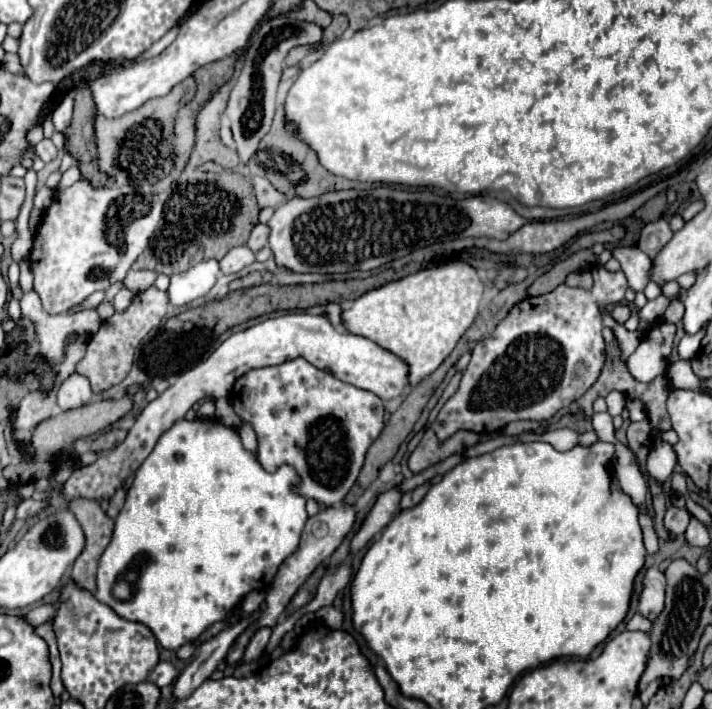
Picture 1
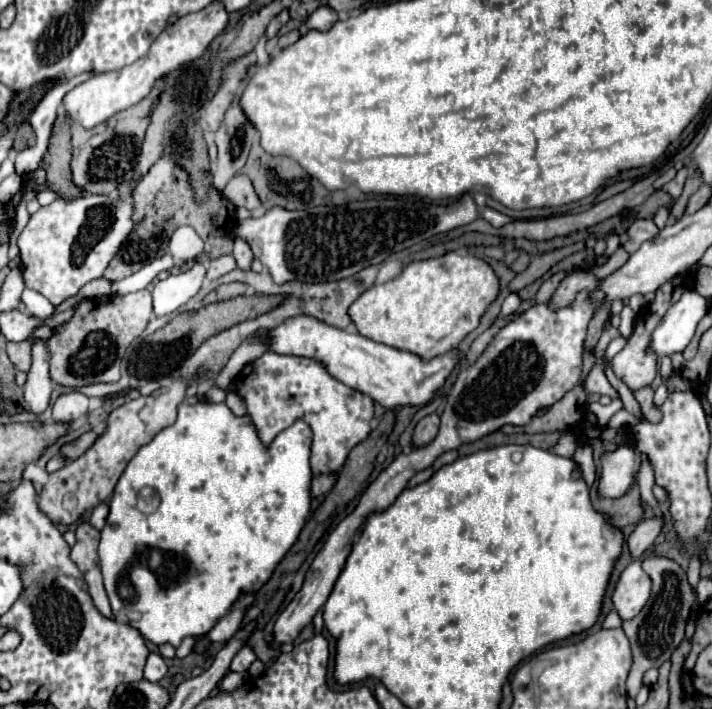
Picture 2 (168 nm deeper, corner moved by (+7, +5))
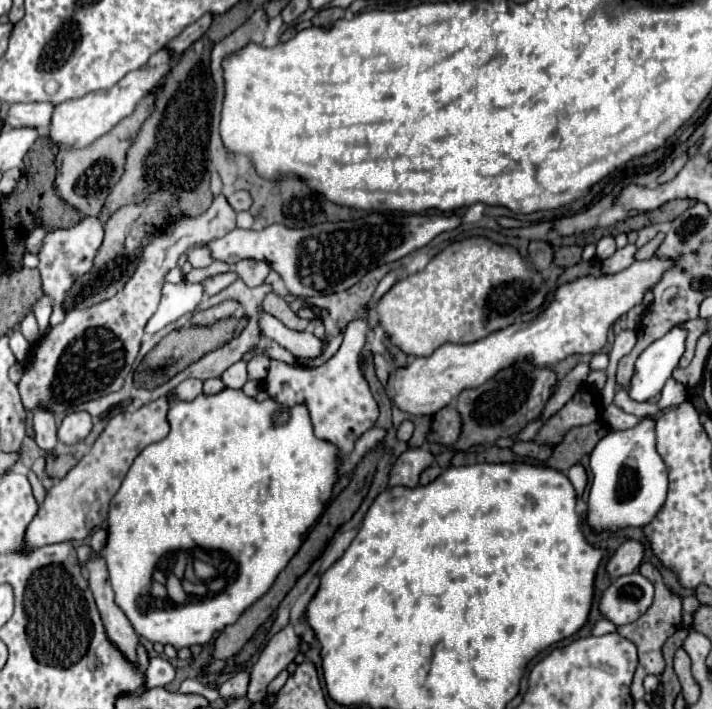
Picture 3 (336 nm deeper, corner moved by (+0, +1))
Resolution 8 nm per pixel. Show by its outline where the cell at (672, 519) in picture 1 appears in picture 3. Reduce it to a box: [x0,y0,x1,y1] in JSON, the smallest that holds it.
[607,539,645,577]

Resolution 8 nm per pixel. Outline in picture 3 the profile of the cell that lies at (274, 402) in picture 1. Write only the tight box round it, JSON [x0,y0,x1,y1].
[263,321,379,457]

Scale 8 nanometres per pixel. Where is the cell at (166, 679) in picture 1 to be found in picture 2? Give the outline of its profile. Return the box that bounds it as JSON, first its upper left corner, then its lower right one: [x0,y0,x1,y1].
[144,653,168,681]

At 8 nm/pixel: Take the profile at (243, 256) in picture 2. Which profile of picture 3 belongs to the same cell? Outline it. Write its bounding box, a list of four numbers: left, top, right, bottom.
[233,259,271,287]

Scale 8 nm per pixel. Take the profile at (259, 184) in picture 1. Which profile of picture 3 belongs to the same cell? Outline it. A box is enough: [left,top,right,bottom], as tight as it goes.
[227,191,253,211]

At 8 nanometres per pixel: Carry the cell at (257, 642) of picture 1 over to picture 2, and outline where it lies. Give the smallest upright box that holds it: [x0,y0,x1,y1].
[230,647,256,673]

